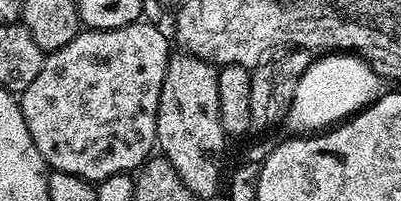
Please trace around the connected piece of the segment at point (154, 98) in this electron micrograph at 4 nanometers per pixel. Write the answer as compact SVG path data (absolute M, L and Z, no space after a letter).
M140 20L131 22L128 26L122 26L116 30L84 29L76 38L69 40L69 44L65 44L65 48L50 51L44 57L41 72L37 72L33 84L29 84L29 88L25 88L23 93L18 95L17 101L23 113L25 124L29 128L29 136L33 140L33 144L37 144L37 152L41 152L43 161L47 163L51 170L69 172L69 176L81 176L86 182L98 184L114 174L131 174L138 171L139 167L148 158L152 157L157 146L155 129L157 128L159 97L161 96L161 88L167 71L167 60L173 53L172 47L167 47L167 42L169 42L168 35L160 32L158 25L152 24L150 26L147 20Z

